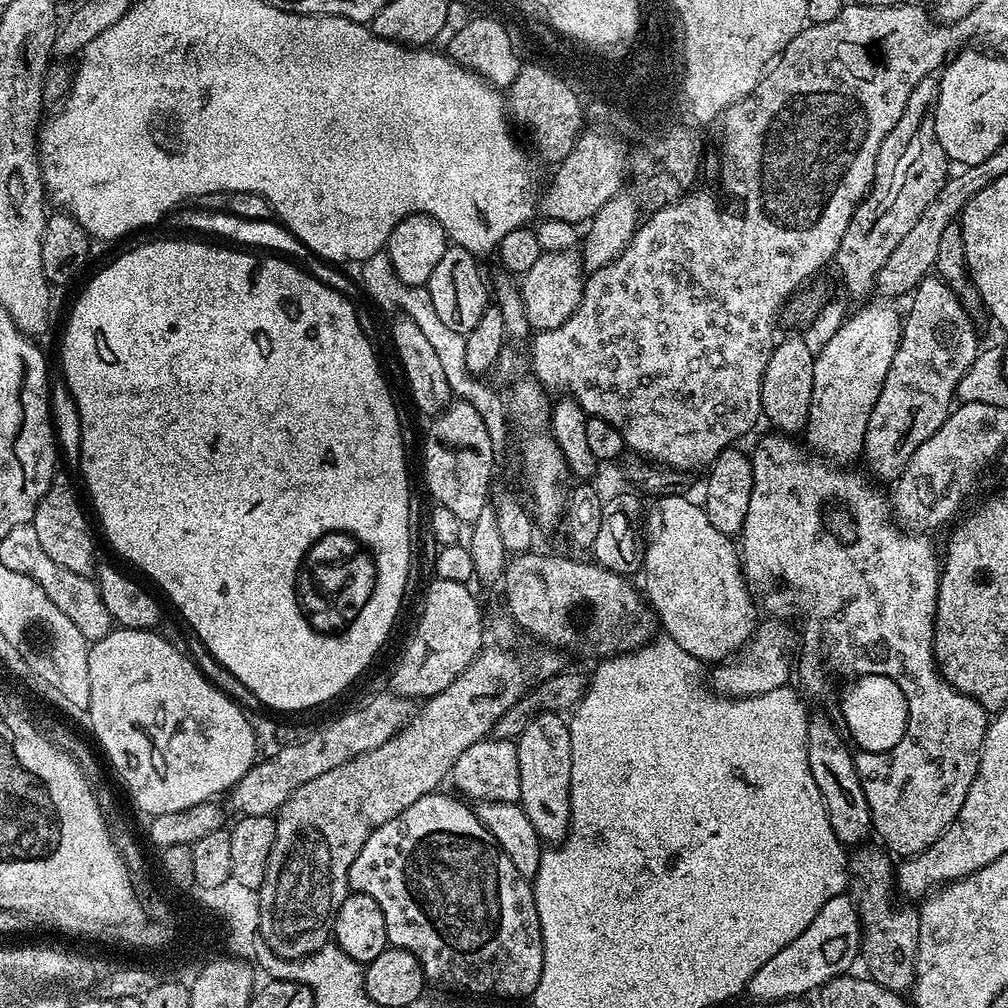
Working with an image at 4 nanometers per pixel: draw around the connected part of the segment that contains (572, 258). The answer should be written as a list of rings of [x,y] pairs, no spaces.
[[[574,250],[541,253],[534,266],[523,275],[520,282],[523,308],[529,327],[535,331],[557,329],[581,304],[584,296],[584,269],[581,255]]]

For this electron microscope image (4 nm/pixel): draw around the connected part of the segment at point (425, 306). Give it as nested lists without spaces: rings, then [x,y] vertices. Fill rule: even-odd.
[[[379,252],[363,261],[359,265],[360,276],[359,283],[363,291],[372,295],[372,300],[376,304],[381,304],[384,308],[397,308],[397,313],[409,316],[412,321],[418,325],[418,330],[422,330],[427,340],[434,346],[438,353],[438,359],[441,362],[442,370],[446,373],[446,382],[450,382],[453,393],[457,397],[465,400],[471,400],[479,408],[482,418],[486,422],[486,430],[492,435],[493,449],[500,450],[504,444],[504,439],[508,436],[510,429],[510,413],[506,407],[505,397],[499,396],[492,388],[484,385],[483,379],[471,376],[466,370],[466,342],[465,333],[450,330],[443,324],[442,318],[438,318],[438,313],[434,311],[434,302],[430,302],[430,294],[427,287],[419,288],[407,284],[394,272],[394,266],[390,258],[384,252]]]

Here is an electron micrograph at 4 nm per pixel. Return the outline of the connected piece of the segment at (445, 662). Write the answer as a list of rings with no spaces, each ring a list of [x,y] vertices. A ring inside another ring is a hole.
[[[432,578],[428,584],[428,589],[424,592],[424,605],[420,608],[420,621],[416,624],[416,629],[412,632],[412,637],[408,640],[408,645],[404,648],[404,653],[400,656],[400,661],[396,664],[396,669],[392,672],[391,691],[397,696],[409,698],[427,698],[446,690],[470,662],[485,647],[484,632],[486,636],[486,624],[484,628],[484,616],[480,613],[480,604],[476,601],[476,596],[470,590],[471,587],[464,582],[446,581],[439,578]]]

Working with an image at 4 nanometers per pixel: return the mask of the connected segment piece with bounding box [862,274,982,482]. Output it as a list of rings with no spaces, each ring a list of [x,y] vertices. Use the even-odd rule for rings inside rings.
[[[929,274],[911,293],[912,309],[903,317],[900,345],[894,354],[894,362],[886,374],[886,382],[882,386],[882,394],[878,394],[878,402],[870,414],[870,422],[866,426],[863,459],[868,459],[872,472],[884,480],[895,482],[906,470],[914,450],[946,422],[948,413],[954,407],[954,393],[958,382],[966,374],[966,370],[974,362],[976,353],[981,351],[982,343],[976,337],[976,324],[972,321],[973,313],[964,307],[950,285],[936,274]]]

